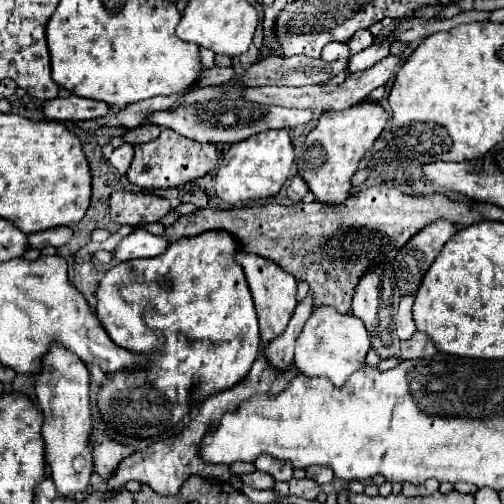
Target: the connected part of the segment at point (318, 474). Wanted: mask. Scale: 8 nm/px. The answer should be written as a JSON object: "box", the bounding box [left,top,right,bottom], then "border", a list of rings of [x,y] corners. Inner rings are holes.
{"box":[306,465,334,485],"border":[[[314,465],[314,467],[306,469],[306,477],[314,479],[314,481],[318,481],[322,485],[322,483],[330,483],[334,479],[334,473],[330,471],[330,467],[318,467],[318,465]]]}

